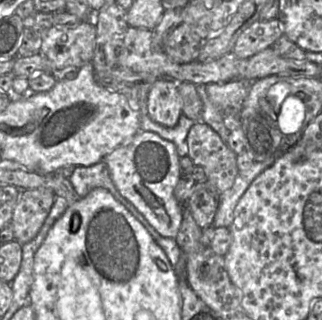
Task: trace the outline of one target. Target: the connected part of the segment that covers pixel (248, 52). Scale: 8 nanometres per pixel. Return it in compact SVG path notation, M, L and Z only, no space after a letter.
M280 20L256 21L244 30L231 53L238 59L248 59L273 45L283 37Z

